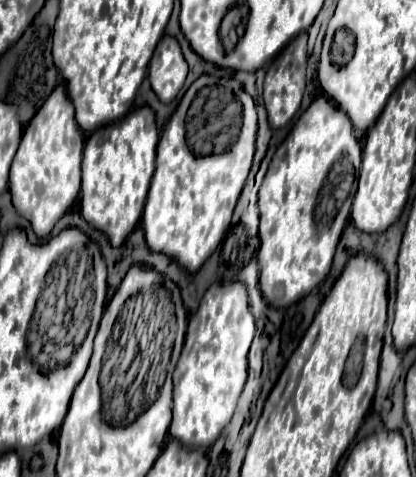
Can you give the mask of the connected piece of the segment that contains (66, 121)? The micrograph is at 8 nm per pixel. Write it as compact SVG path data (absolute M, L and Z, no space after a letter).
M63 85L47 97L43 109L27 123L21 145L13 157L9 173L9 191L17 213L31 221L37 237L47 237L57 219L73 205L81 187L81 151L85 135L75 121L75 109L67 99Z

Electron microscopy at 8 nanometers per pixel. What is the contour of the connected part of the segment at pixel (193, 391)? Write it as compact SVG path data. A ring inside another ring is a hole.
M241 281L213 283L205 291L199 309L189 319L185 345L179 363L173 371L173 421L169 427L173 439L183 443L185 447L211 447L215 443L221 429L231 421L237 399L243 391L247 379L247 353L253 335L255 335L255 319L251 315L247 287Z

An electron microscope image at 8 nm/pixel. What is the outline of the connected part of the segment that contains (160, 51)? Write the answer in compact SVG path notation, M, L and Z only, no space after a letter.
M163 35L149 61L149 81L163 103L177 97L187 77L187 63L175 37Z

